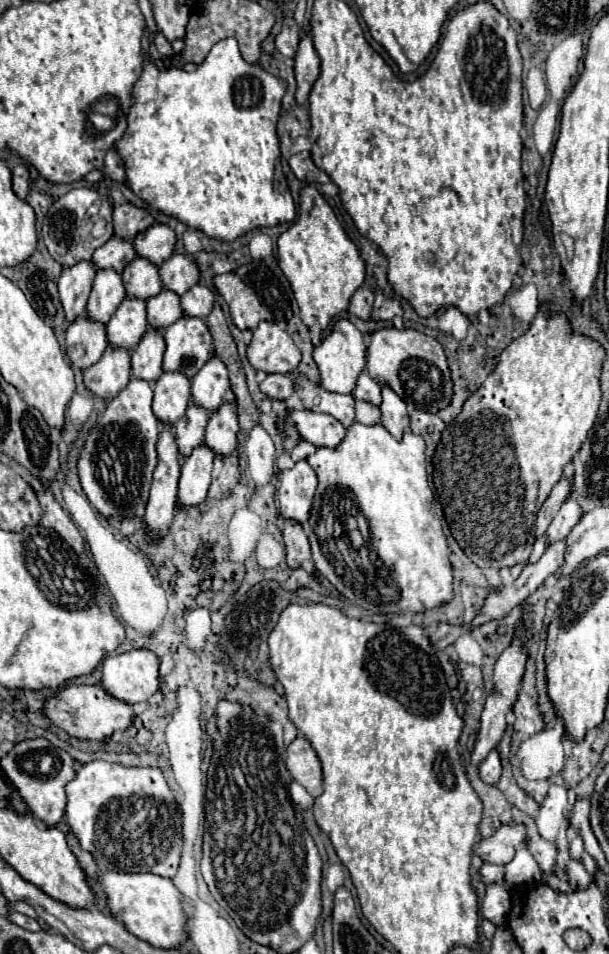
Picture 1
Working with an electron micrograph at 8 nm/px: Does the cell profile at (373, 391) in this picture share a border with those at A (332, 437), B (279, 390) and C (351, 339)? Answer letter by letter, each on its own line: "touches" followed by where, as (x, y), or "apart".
A: apart
B: apart
C: touches (356, 380)

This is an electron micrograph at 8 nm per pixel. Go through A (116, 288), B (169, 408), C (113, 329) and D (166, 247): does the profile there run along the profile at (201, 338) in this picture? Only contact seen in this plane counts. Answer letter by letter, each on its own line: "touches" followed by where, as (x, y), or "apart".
A: apart
B: touches (178, 372)
C: apart
D: apart

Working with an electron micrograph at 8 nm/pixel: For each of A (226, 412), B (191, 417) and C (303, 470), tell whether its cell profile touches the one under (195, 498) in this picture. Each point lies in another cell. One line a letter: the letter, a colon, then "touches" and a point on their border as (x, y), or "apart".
A: touches (210, 450)
B: touches (192, 451)
C: apart

